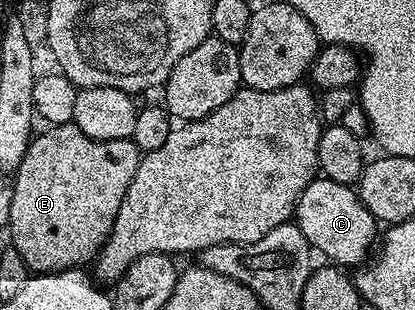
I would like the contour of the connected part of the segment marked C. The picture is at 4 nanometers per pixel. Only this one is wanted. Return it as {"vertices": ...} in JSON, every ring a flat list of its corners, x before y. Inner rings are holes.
{"vertices":[[323,175,317,176,302,191,296,204,294,223,300,228,302,235,306,235,313,250,337,267,363,266,378,241,378,222,362,203,359,192,351,185,334,183]]}

